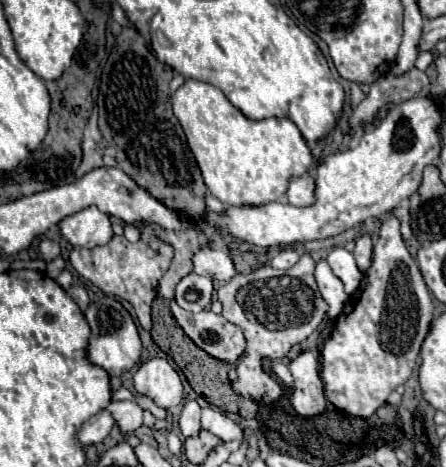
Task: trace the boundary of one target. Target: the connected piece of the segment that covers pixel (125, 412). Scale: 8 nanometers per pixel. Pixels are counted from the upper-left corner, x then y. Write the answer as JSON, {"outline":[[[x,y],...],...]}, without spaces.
{"outline":[[[121,400],[121,402],[111,402],[107,406],[109,414],[115,420],[115,426],[119,428],[121,434],[133,434],[133,430],[137,430],[143,424],[143,408],[137,402],[129,402],[129,400]]]}

